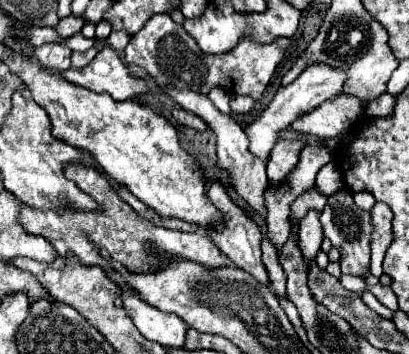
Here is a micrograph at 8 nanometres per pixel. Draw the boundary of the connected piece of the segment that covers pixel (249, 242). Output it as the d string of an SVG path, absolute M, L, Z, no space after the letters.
M215 178L209 186L209 200L221 210L223 214L223 222L225 222L225 230L223 232L209 232L211 240L215 242L215 246L219 246L219 250L241 270L245 270L247 274L251 274L259 284L269 286L269 274L261 262L261 248L259 248L259 240L261 240L261 230L259 226L247 216L247 212L243 208L239 208L233 198L227 194L225 184L221 182L221 178Z

